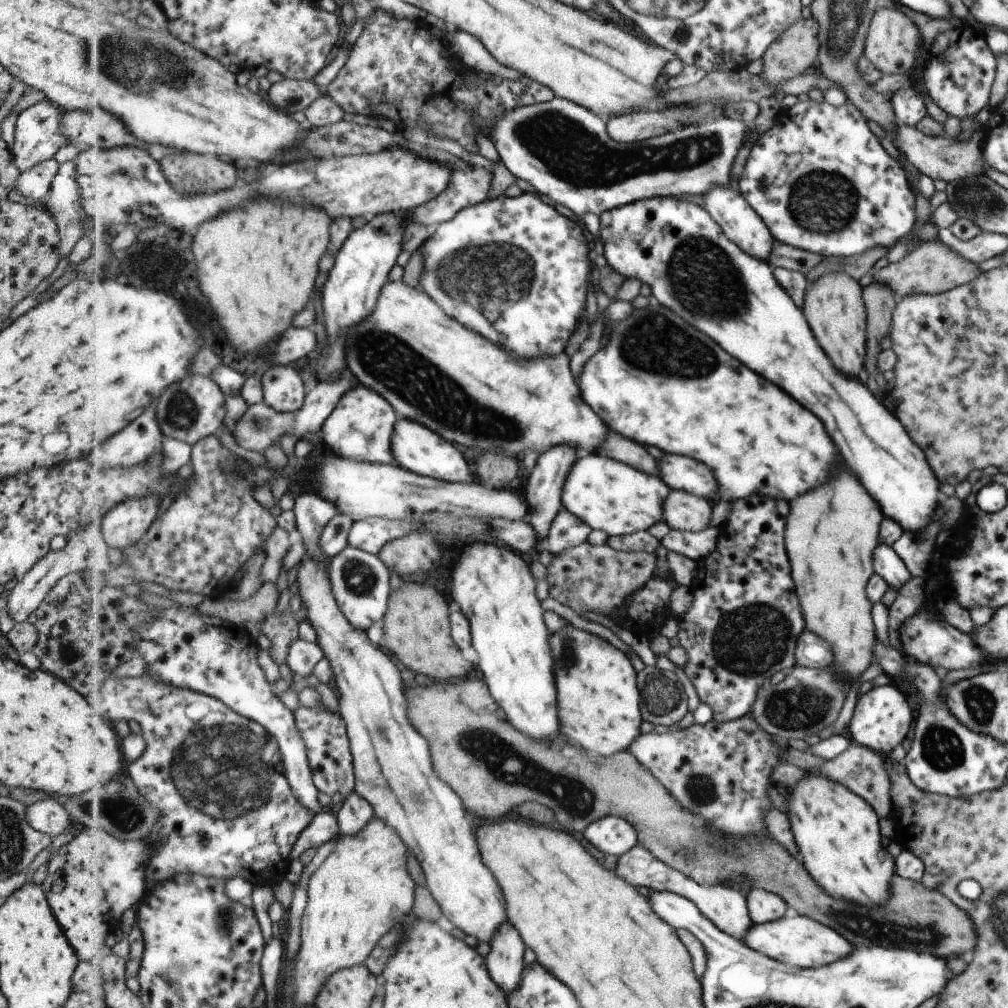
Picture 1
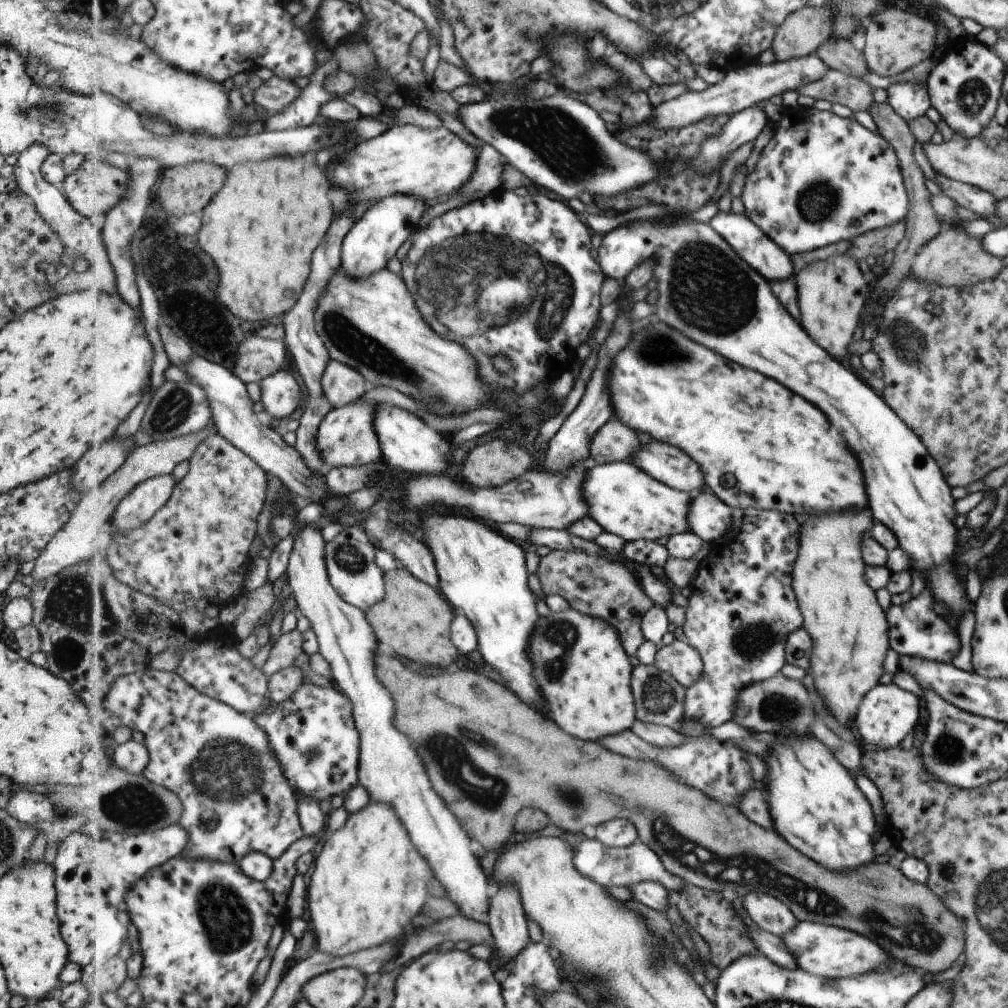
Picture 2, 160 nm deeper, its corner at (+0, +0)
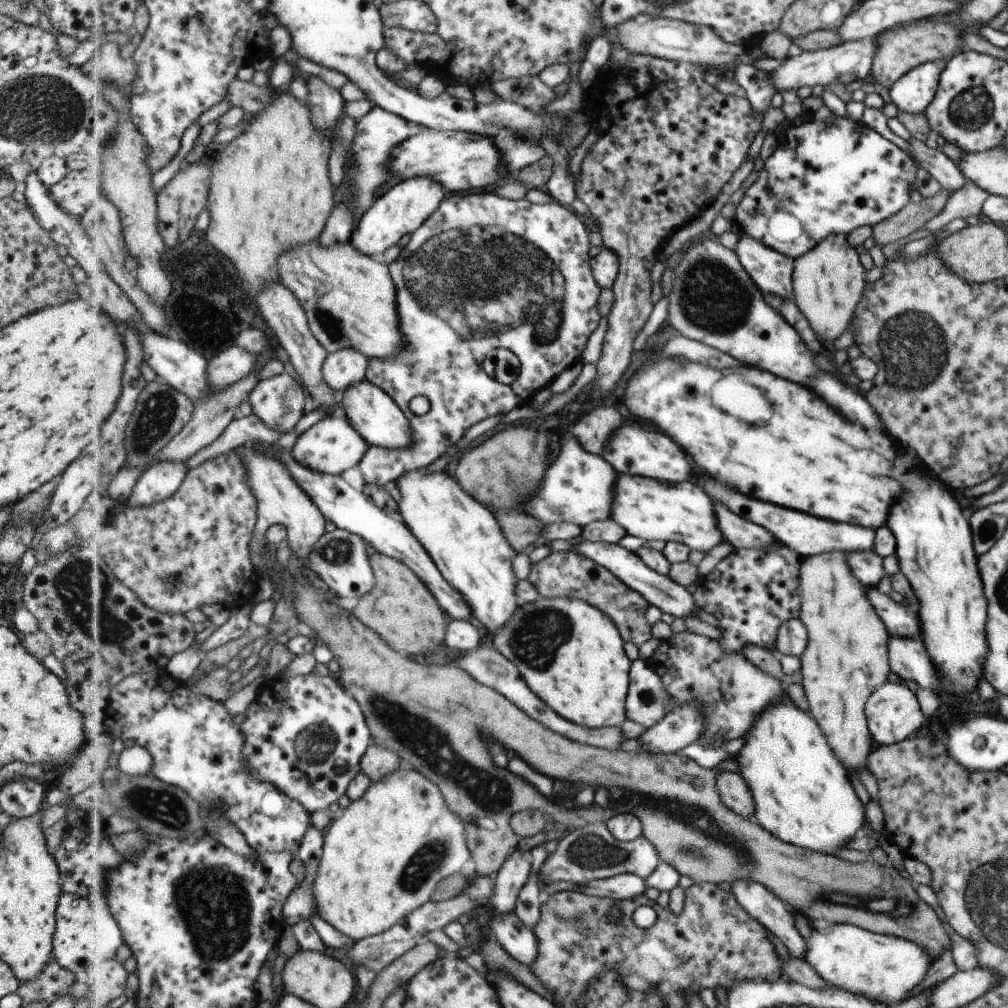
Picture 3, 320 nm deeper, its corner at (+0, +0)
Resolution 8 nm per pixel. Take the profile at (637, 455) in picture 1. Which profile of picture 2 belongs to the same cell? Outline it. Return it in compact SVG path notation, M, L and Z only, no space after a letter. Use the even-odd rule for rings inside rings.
M611 418L607 428L603 426L591 443L590 456L594 464L632 462L632 454L638 454L639 438L637 434L625 426L619 418Z

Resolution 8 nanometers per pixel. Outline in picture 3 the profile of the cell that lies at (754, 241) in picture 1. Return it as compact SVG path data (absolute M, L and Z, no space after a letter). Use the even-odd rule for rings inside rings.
M743 234L736 253L761 292L793 301L793 259Z

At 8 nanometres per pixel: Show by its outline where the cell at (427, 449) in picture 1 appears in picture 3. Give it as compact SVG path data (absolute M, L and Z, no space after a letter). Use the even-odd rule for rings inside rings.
M369 379L352 384L343 392L341 404L353 426L364 436L369 446L381 445L390 449L409 446L414 442L414 430L406 412L397 401Z

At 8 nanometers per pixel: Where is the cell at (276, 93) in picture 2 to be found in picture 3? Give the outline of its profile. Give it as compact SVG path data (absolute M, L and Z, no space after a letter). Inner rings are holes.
M235 80L231 86L229 86L226 92L226 98L230 101L232 106L241 107L245 112L249 112L251 115L258 115L265 107L269 107L271 101L274 99L273 94L275 91L270 86L256 86L251 81Z

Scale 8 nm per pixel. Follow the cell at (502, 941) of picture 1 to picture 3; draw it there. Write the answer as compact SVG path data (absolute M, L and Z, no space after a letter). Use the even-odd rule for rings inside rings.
M524 845L510 854L498 872L491 908L501 914L513 913L521 888L531 876L531 857Z

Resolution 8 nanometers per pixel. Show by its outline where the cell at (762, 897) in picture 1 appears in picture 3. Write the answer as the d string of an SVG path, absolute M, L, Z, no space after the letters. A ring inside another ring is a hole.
M747 879L736 880L731 891L751 916L755 917L775 938L783 943L793 959L803 960L806 944L794 927L793 914L784 902L761 883Z

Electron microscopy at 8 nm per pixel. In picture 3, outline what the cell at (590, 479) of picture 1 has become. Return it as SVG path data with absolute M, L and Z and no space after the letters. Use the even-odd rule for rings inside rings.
M620 474L615 492L611 519L624 526L629 535L683 543L705 554L725 541L714 500L694 480L668 483L641 475Z

